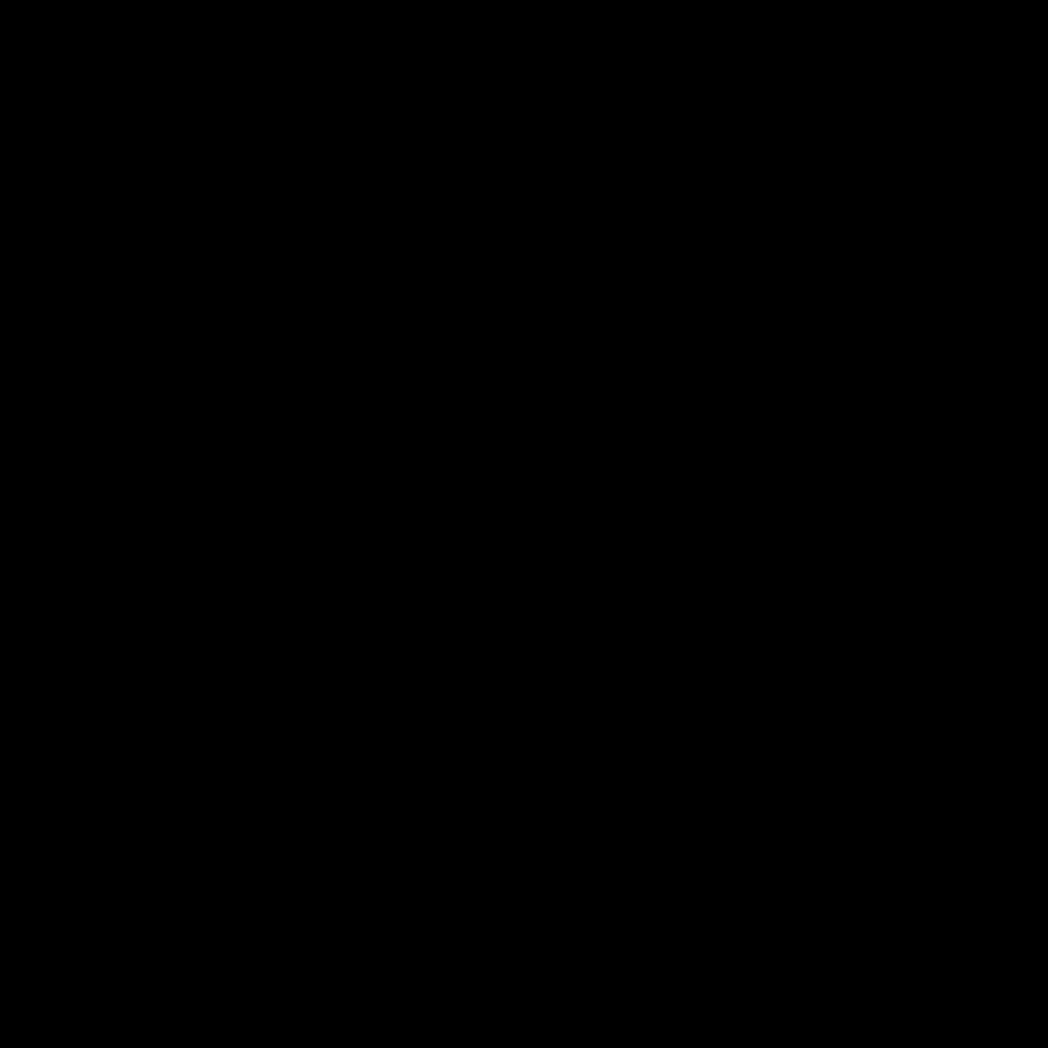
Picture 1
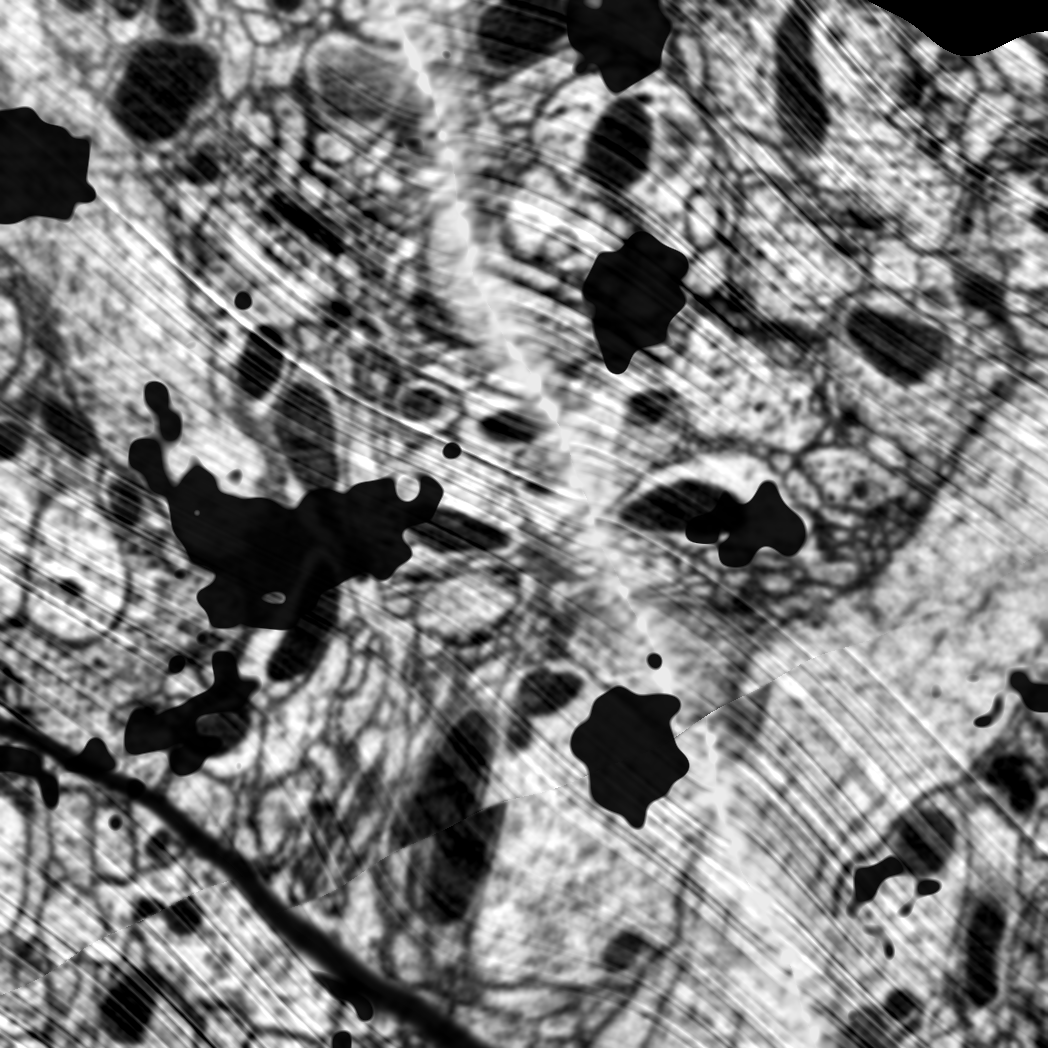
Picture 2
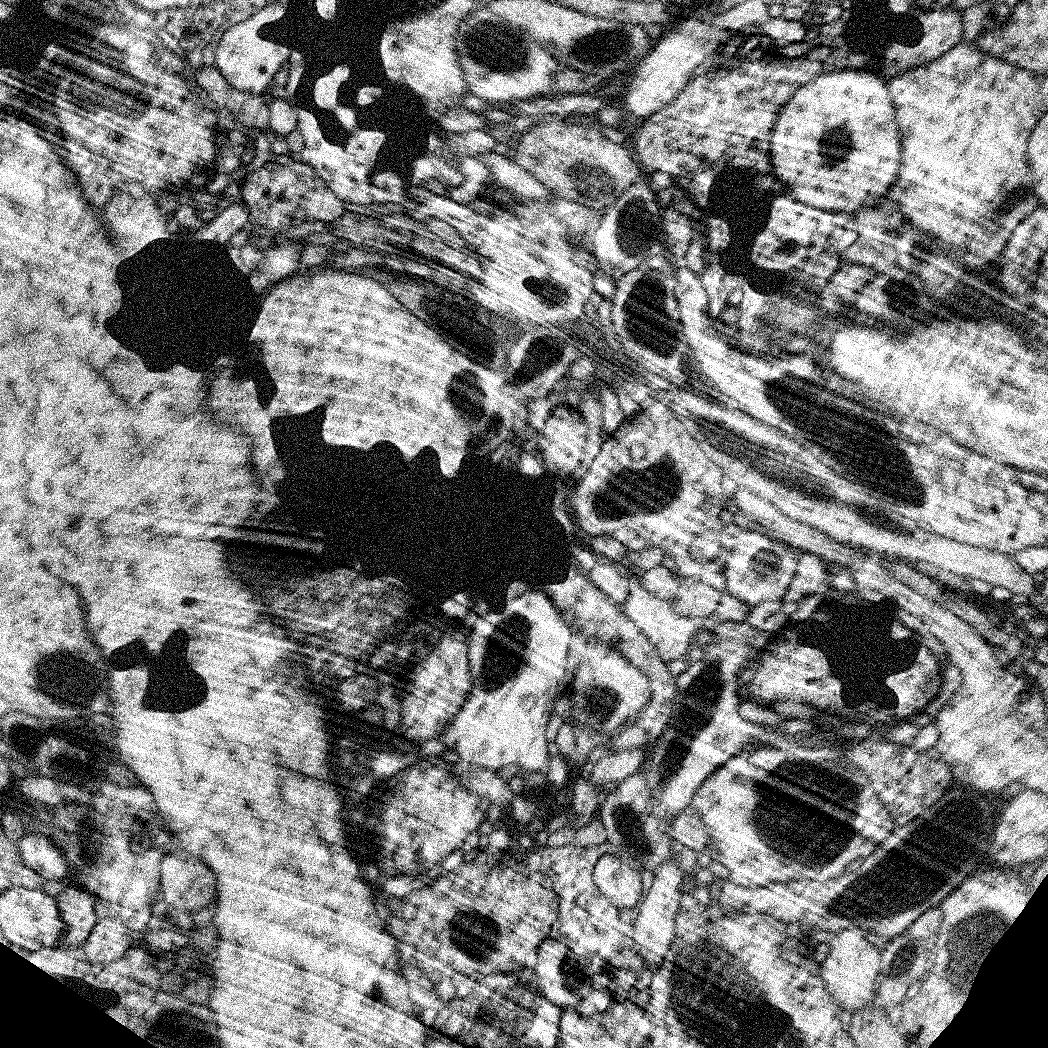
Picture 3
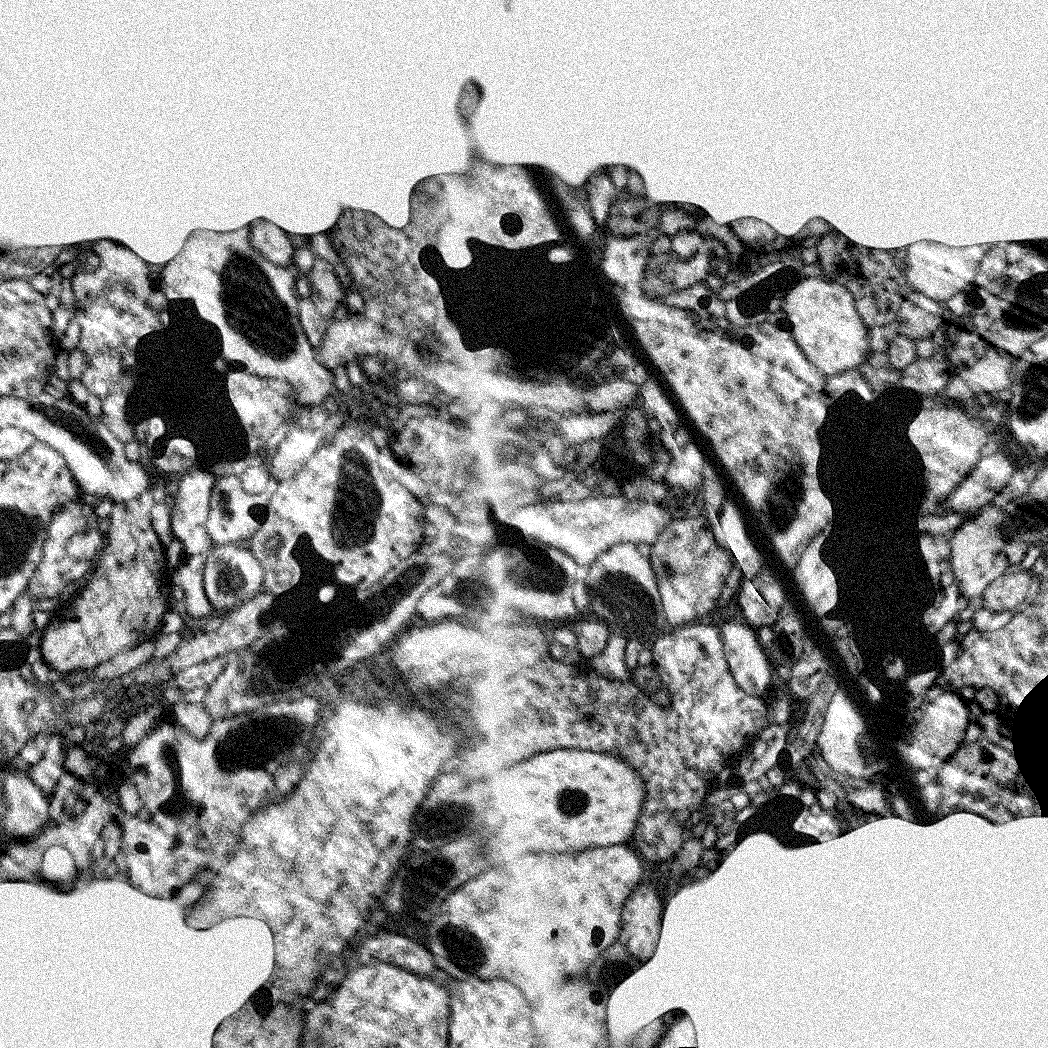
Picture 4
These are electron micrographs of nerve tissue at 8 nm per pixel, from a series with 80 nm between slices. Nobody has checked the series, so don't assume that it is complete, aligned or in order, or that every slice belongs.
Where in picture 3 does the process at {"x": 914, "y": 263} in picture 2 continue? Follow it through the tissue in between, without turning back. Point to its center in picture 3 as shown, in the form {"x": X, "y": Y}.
{"x": 565, "y": 978}

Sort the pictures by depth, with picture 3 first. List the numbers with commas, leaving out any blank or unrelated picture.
3, 4, 2

